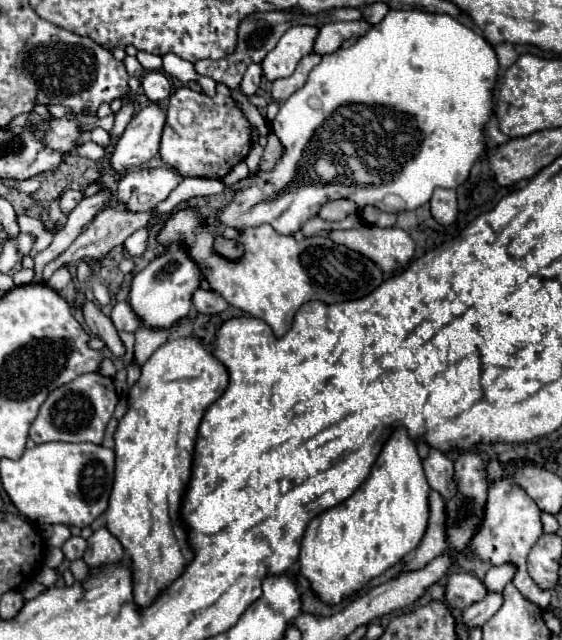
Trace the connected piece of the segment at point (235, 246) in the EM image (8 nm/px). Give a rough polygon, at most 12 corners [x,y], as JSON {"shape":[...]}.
{"shape":[[216,236],[218,254],[238,260],[244,252],[238,242]]}

